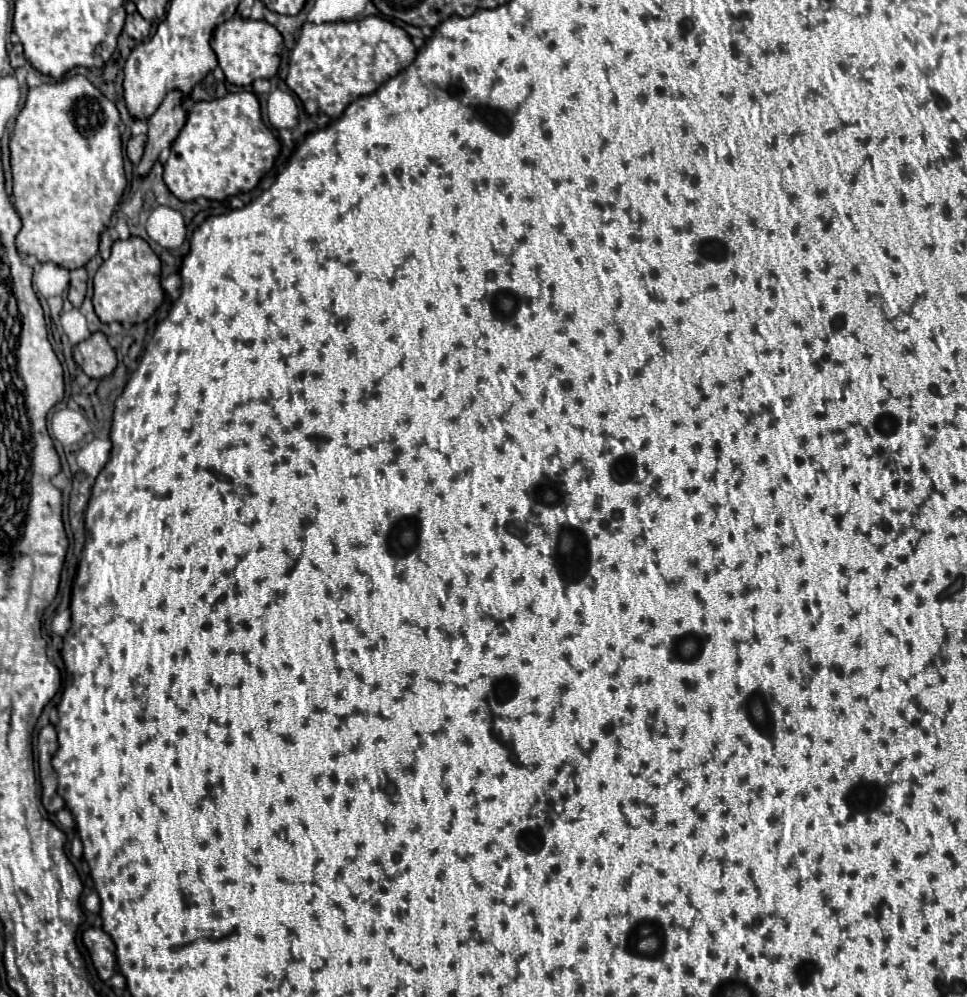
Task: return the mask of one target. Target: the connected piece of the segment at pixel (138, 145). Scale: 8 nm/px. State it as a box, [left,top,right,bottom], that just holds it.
[127,135,147,165]

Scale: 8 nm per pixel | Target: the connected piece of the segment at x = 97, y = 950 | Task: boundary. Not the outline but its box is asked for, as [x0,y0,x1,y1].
[83,927,117,979]

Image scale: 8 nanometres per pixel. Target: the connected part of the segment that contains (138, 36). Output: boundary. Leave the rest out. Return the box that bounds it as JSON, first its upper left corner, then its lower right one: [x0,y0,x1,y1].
[123,12,151,41]

